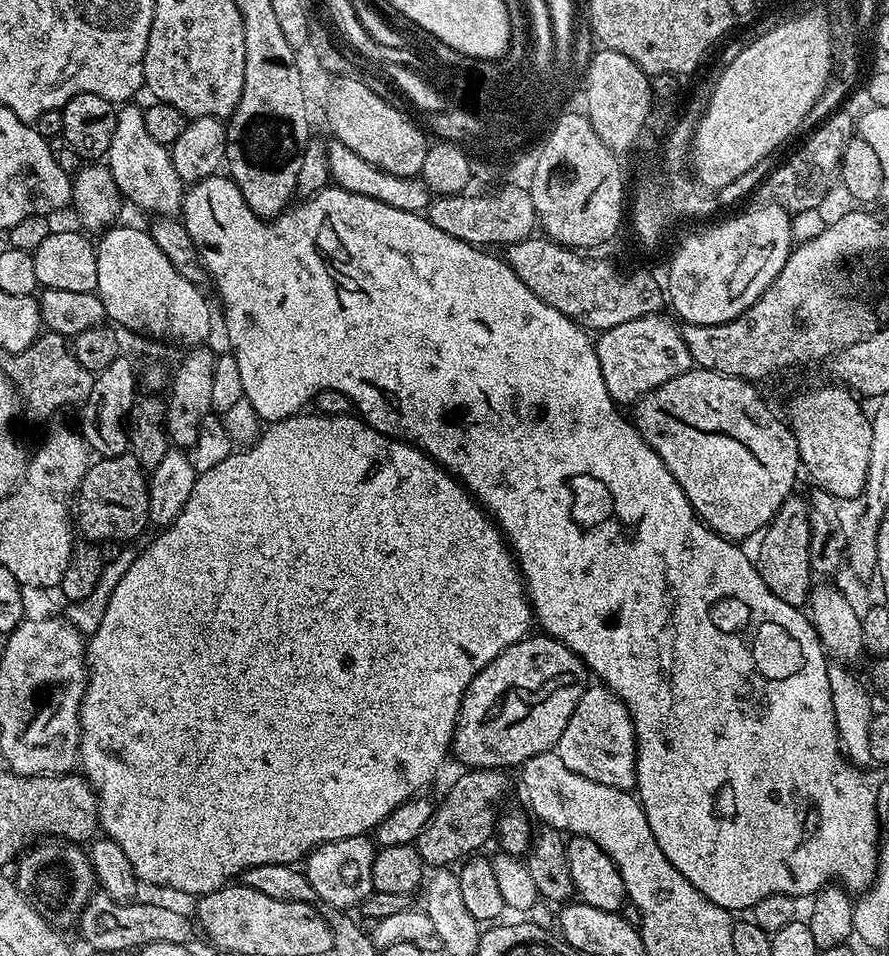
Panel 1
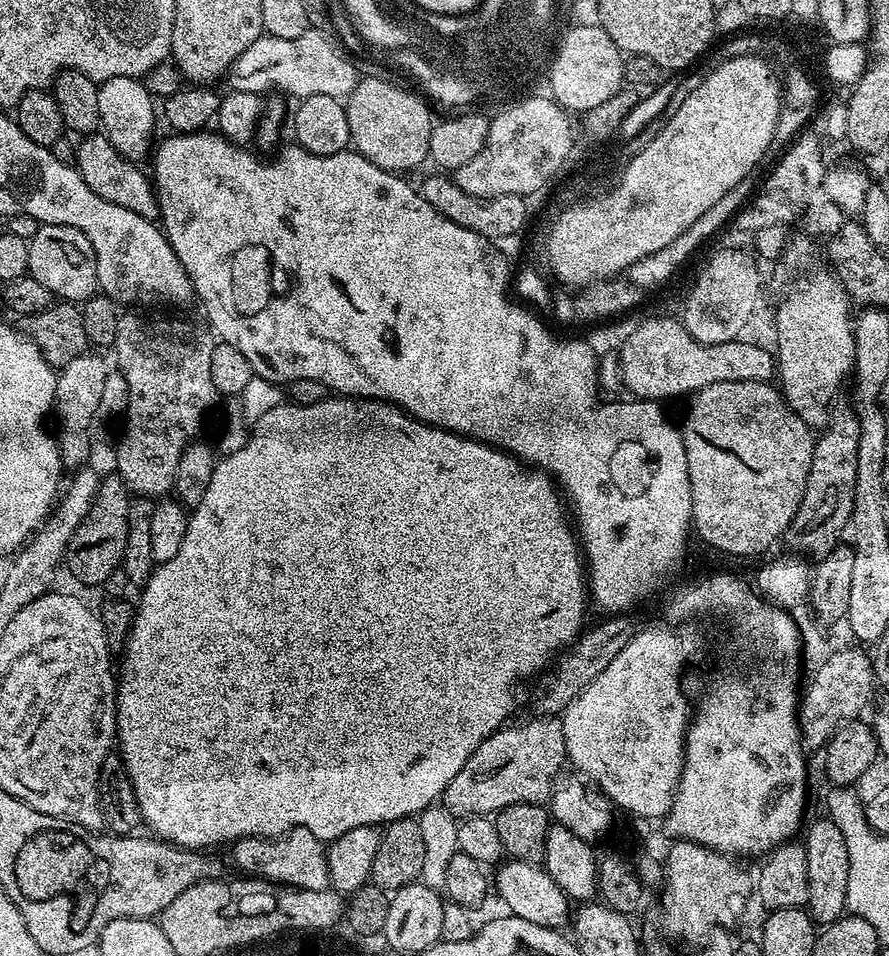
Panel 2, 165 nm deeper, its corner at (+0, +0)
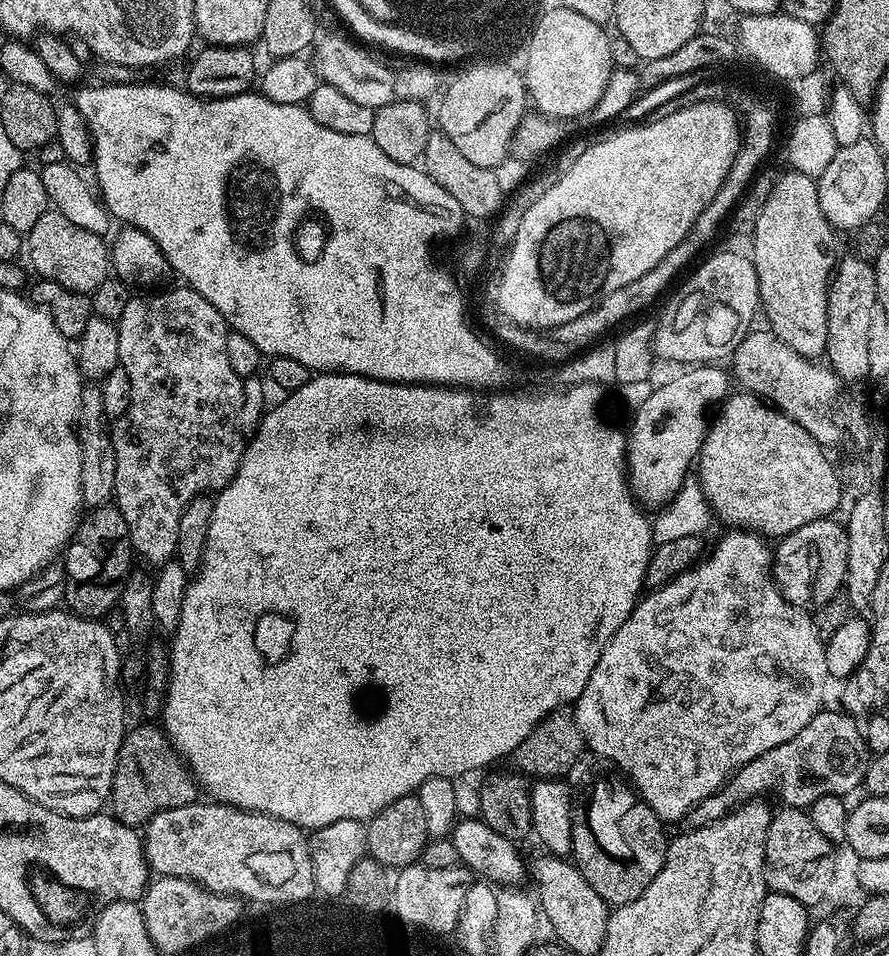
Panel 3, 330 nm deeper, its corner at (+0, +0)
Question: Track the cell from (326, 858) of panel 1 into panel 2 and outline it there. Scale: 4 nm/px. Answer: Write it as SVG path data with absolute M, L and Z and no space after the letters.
M292 828L275 838L242 838L231 845L230 851L233 862L244 871L241 873L249 877L302 890L322 890L329 887L328 849L325 841L310 834L310 830L305 828Z

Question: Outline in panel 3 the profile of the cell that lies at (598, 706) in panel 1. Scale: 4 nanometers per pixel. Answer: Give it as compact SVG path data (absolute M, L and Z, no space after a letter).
M728 530L713 548L711 545L706 558L685 568L683 572L637 600L635 610L628 615L626 622L622 622L614 638L610 638L610 642L602 650L602 658L598 658L598 666L594 666L590 682L586 682L586 690L582 690L582 694L576 699L576 725L587 751L597 752L604 760L613 760L629 776L627 779L638 793L639 799L648 804L650 810L654 810L654 814L665 822L683 821L684 815L698 802L724 787L733 772L737 772L743 764L766 754L766 750L774 750L774 746L790 742L790 738L794 738L794 734L798 734L798 730L802 730L802 726L806 726L806 722L810 722L810 718L817 716L825 707L824 691L830 684L826 668L825 637L814 626L811 615L803 608L786 602L786 598L776 587L770 571L774 552L764 544L767 544L765 537L757 533Z

